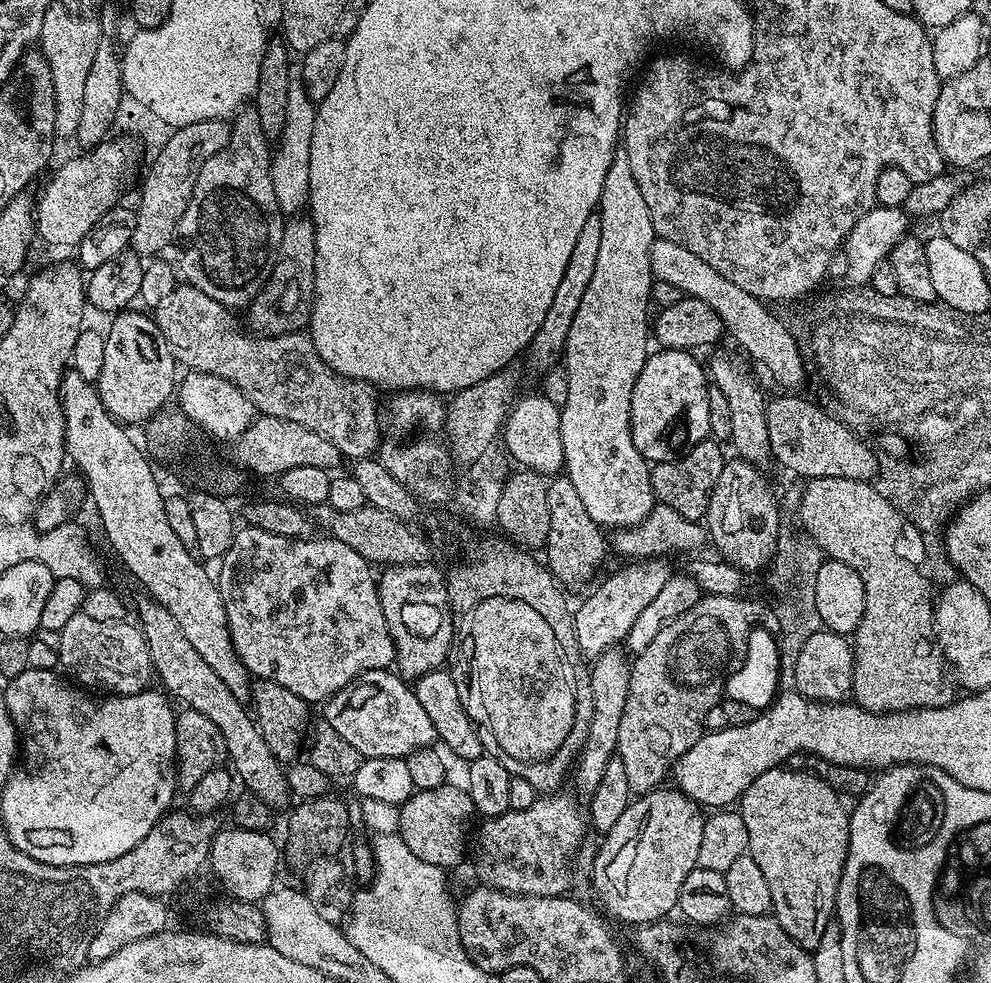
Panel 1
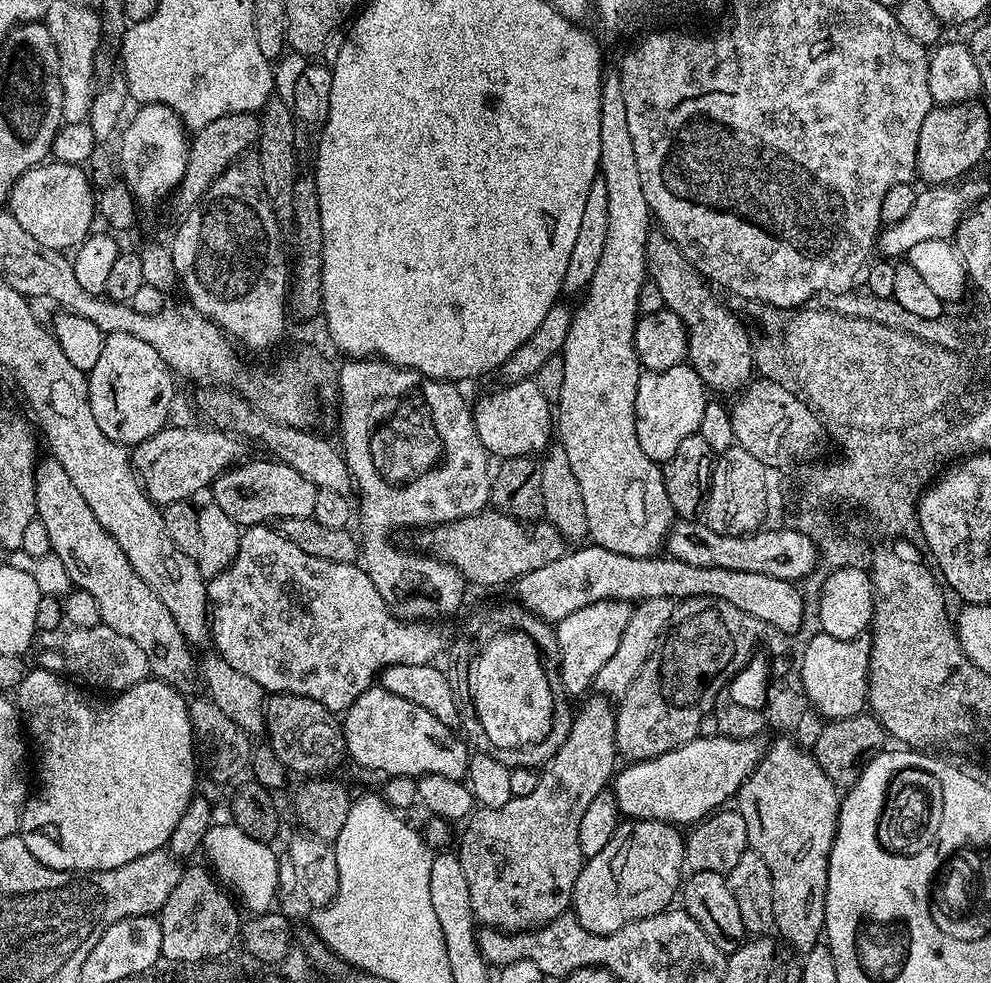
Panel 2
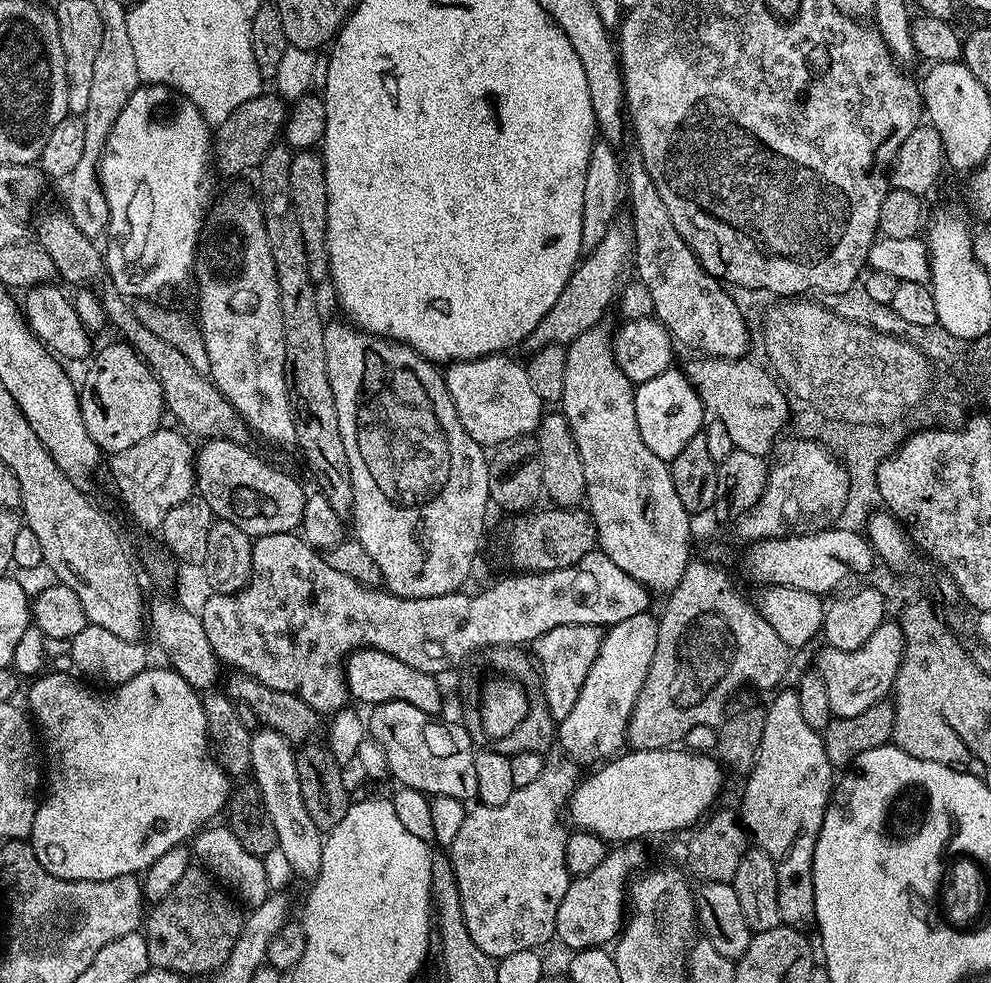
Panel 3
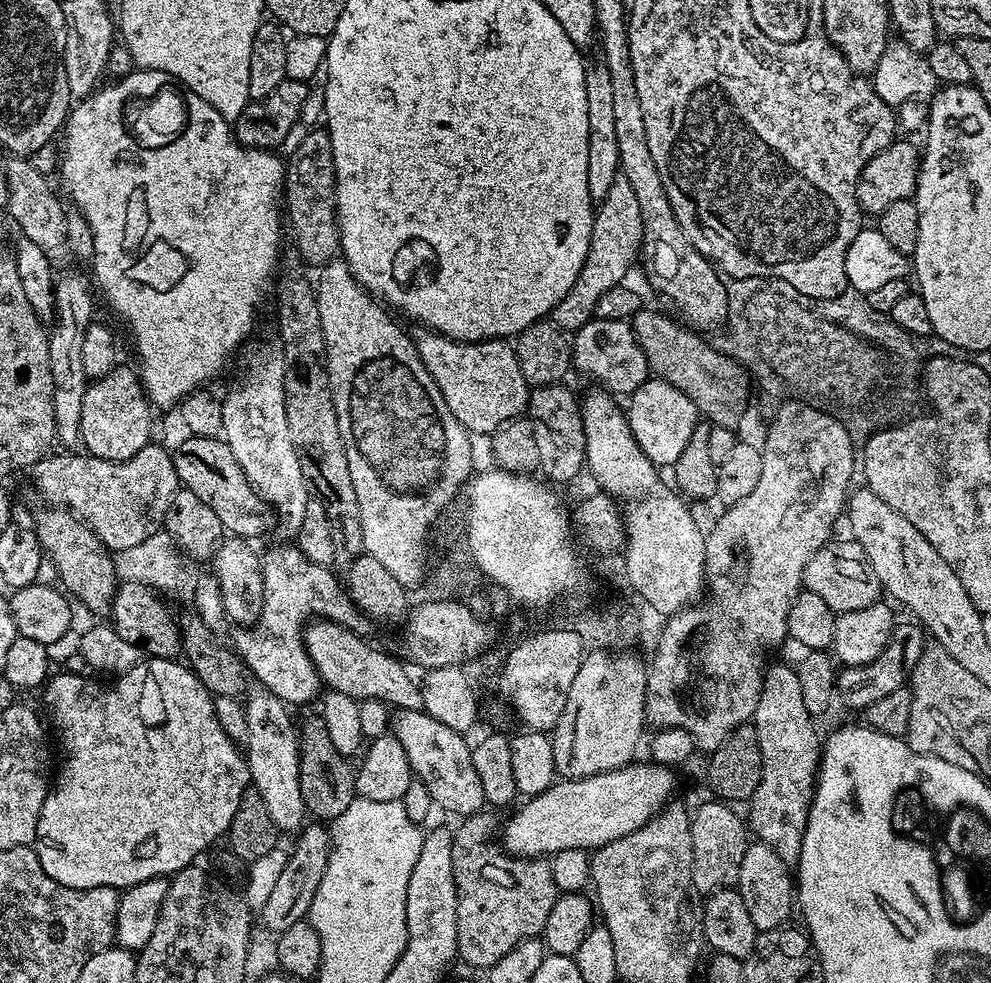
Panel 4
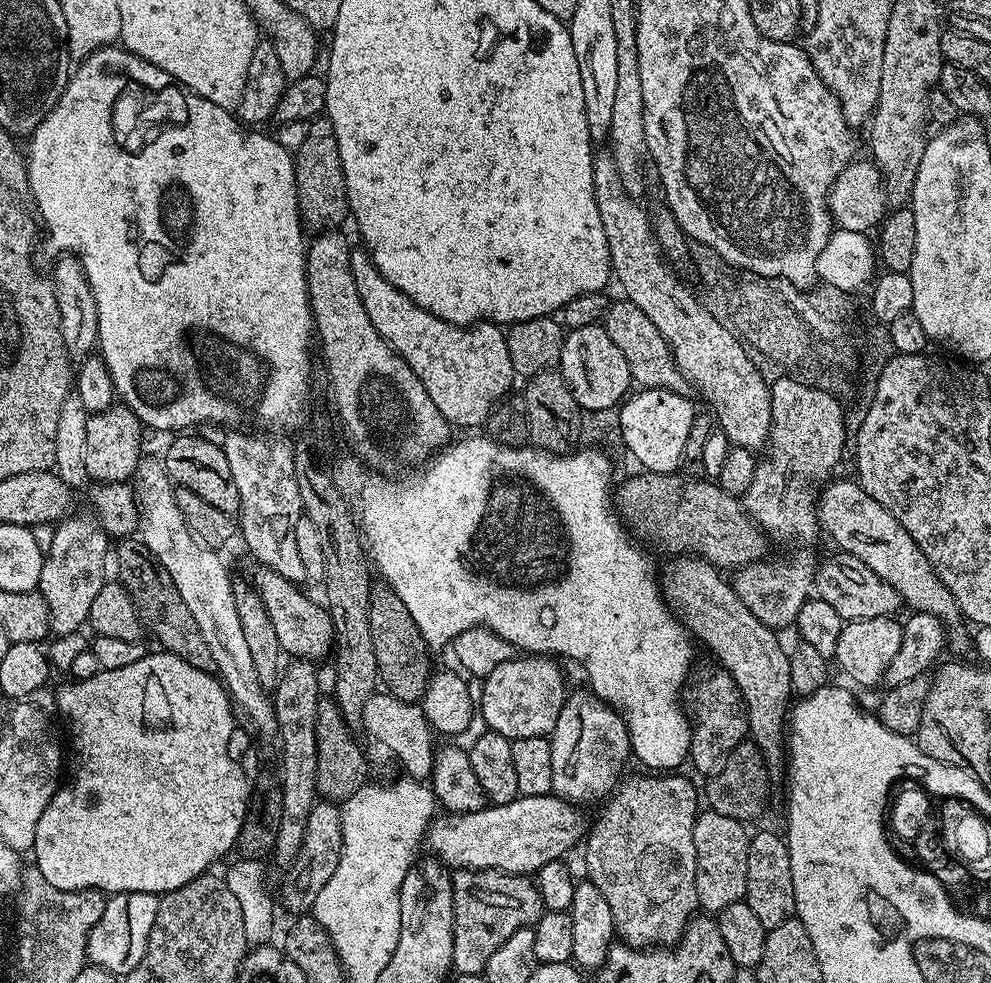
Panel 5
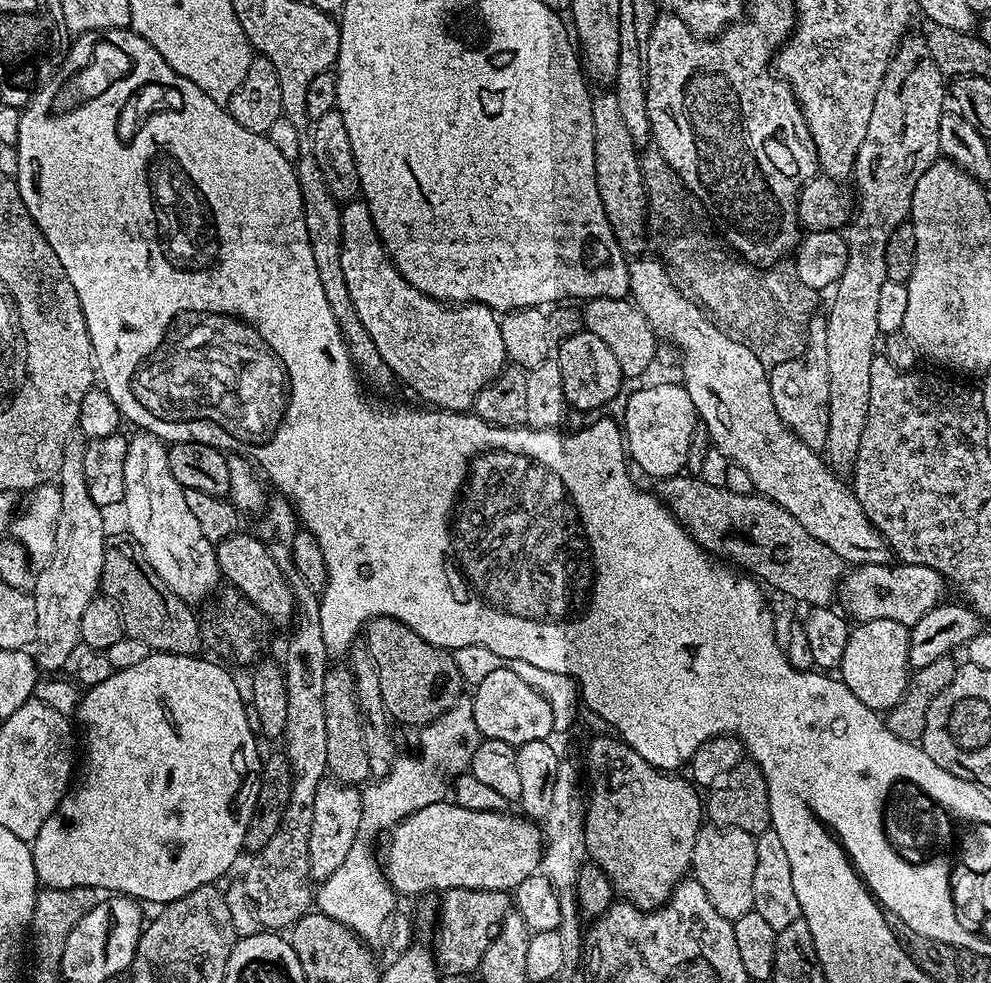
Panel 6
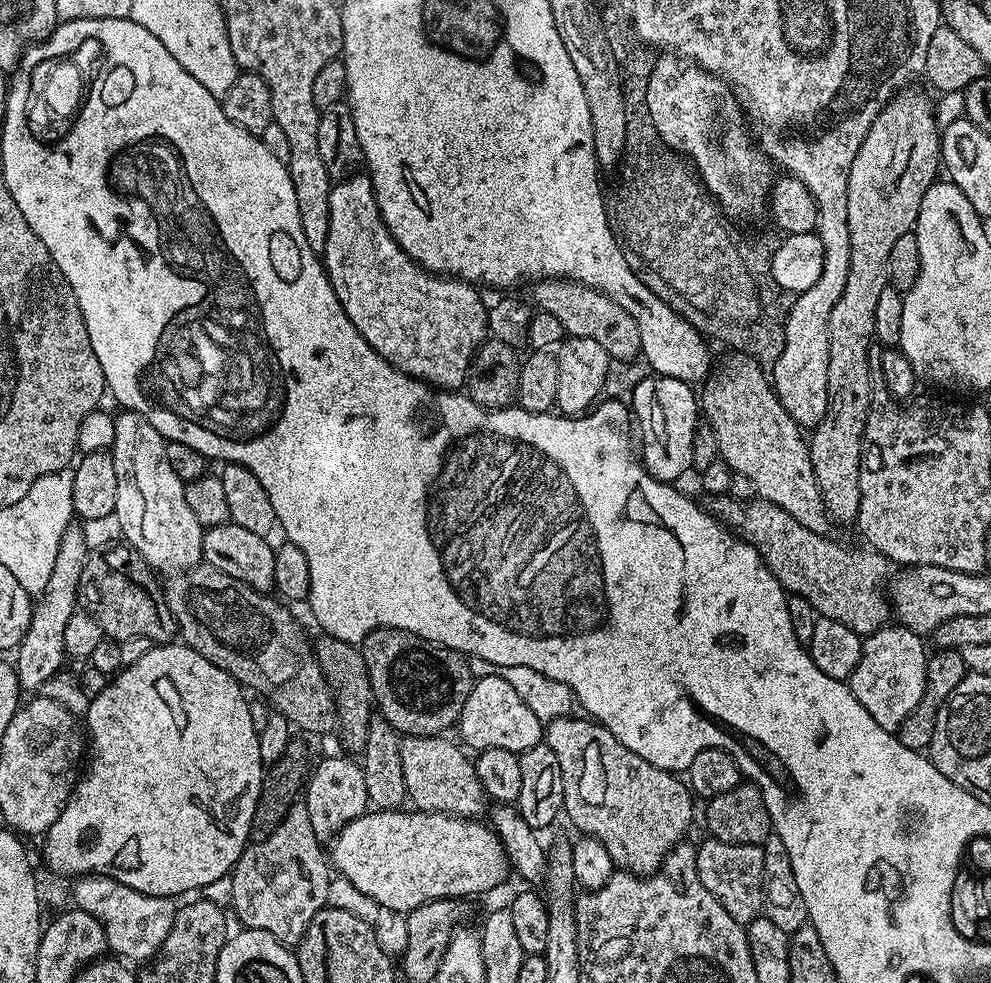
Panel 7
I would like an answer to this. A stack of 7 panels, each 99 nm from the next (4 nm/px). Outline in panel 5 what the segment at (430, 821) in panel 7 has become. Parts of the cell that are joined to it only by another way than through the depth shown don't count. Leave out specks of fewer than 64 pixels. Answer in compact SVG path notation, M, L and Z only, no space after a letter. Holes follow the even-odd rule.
M555 794L519 795L514 802L492 804L476 812L437 815L428 825L426 848L452 870L493 868L496 872L535 874L546 862L567 857L567 852L581 843L586 827L580 812L577 805Z

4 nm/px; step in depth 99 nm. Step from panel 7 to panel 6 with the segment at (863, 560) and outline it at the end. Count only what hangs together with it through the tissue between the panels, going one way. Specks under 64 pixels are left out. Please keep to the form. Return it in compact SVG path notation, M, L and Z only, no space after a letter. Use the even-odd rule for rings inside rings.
M696 474L666 476L659 484L660 499L705 552L721 561L739 566L769 589L777 588L778 591L785 592L790 599L801 600L804 606L828 606L837 599L840 582L846 571L845 561L840 560L838 554L834 554L834 550L826 546L826 542L818 542L818 538L810 535L806 526L798 522L798 518L791 516L787 510L769 500L767 496L734 494L729 488L710 486Z

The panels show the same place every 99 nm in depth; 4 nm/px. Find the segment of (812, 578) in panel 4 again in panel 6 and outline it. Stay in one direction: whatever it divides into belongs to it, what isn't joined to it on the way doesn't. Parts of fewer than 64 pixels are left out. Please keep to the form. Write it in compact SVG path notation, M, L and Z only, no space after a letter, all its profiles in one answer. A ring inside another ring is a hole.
M903 562L861 564L845 571L838 589L838 604L856 622L893 620L911 626L918 622L918 618L922 618L922 614L930 614L930 610L941 604L945 599L944 587L944 577L930 566Z

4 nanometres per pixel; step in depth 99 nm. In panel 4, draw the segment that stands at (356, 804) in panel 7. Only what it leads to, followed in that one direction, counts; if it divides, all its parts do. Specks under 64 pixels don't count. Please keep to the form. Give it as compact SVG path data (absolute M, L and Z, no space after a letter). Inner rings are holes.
M308 822L300 830L296 842L296 849L288 852L286 870L274 882L274 890L270 898L258 910L258 920L260 920L272 934L279 934L290 930L294 922L305 919L314 902L314 894L318 894L318 886L322 886L322 874L326 874L326 862L330 858L332 849L331 831L323 823Z

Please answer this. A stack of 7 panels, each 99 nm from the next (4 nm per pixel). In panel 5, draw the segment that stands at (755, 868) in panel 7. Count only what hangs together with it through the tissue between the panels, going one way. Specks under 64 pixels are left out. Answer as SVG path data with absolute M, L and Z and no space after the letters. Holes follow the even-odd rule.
M711 810L699 813L694 822L694 854L696 855L696 889L700 908L708 914L719 914L726 906L738 904L746 894L746 866L748 865L748 842L750 832L745 825L734 818L726 818L726 814L718 814Z

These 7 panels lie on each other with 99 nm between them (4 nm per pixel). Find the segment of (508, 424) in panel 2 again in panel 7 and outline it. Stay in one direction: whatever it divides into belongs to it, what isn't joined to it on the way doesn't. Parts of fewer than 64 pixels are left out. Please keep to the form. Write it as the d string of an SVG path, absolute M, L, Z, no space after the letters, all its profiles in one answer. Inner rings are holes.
M357 174L349 180L333 183L330 226L322 263L338 302L342 302L342 310L346 310L350 322L354 322L358 334L362 334L362 338L366 338L386 362L415 380L425 380L433 388L460 390L465 387L472 359L490 336L486 303L468 281L441 278L435 272L425 270L421 264L415 264L405 254L380 217L371 176Z

